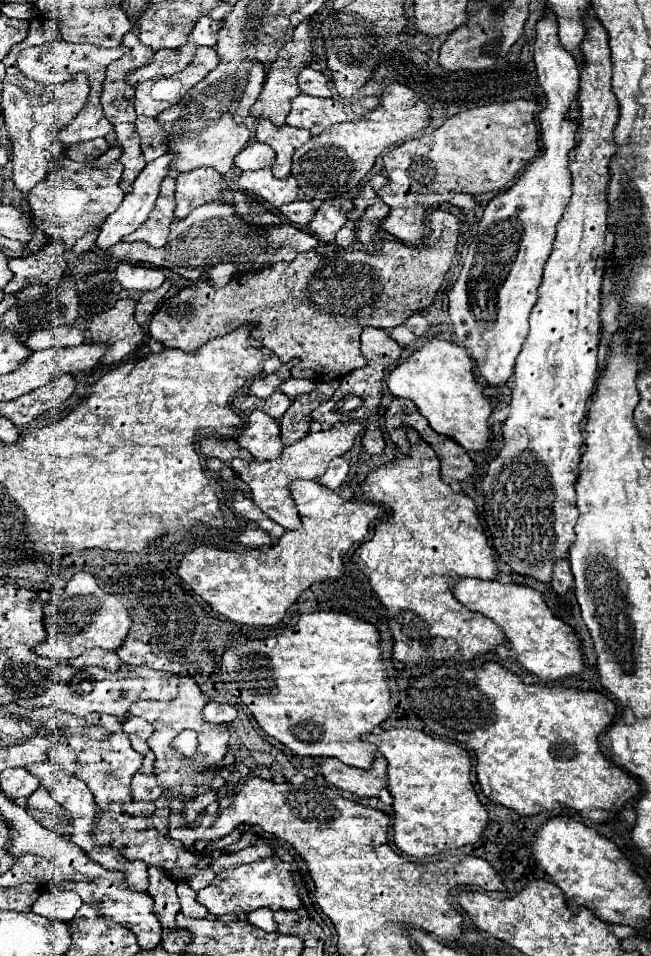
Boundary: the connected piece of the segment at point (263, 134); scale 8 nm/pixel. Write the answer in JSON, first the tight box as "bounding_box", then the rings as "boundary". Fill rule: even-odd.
{"bounding_box":[255,120,311,178],"boundary":[[[259,120],[255,136],[257,136],[257,142],[269,144],[277,152],[273,176],[275,178],[287,178],[291,174],[291,158],[293,158],[295,150],[311,138],[311,132],[291,128],[291,126],[275,128],[269,120]]]}

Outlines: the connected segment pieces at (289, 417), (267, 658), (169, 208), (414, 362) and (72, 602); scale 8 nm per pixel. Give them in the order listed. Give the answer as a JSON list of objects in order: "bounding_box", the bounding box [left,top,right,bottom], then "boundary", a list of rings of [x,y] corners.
[{"bounding_box":[281,380,339,444],"boundary":[[[331,380],[331,394],[323,394],[319,388],[311,394],[303,394],[303,396],[297,396],[289,408],[289,412],[281,418],[281,440],[283,444],[293,444],[297,440],[301,440],[303,436],[309,434],[309,424],[313,422],[311,420],[311,412],[323,404],[325,400],[329,400],[333,396],[333,392],[337,390],[339,382],[337,380]]]},{"bounding_box":[223,612,393,768],"boundary":[[[341,612],[303,614],[295,628],[281,636],[253,642],[253,650],[243,648],[239,652],[229,648],[223,654],[223,678],[229,682],[229,692],[239,696],[253,712],[263,732],[285,744],[291,752],[311,758],[339,758],[355,768],[371,768],[377,748],[363,742],[361,736],[373,732],[393,712],[389,676],[385,674],[379,642],[377,628],[365,620]]]},{"bounding_box":[125,178,175,248],"boundary":[[[167,178],[163,182],[161,194],[159,194],[149,218],[135,232],[127,234],[125,242],[143,240],[155,248],[163,246],[167,242],[169,226],[173,222],[173,210],[175,210],[175,182],[173,182],[173,178]]]},{"bounding_box":[387,340,493,452],"boundary":[[[427,340],[417,352],[413,352],[403,364],[399,364],[387,378],[387,388],[391,394],[399,398],[409,398],[415,402],[417,410],[429,420],[429,426],[437,432],[443,434],[457,444],[461,444],[467,452],[481,452],[489,446],[491,442],[491,428],[489,428],[489,416],[493,412],[491,398],[483,392],[485,388],[477,382],[473,374],[473,360],[469,352],[463,346],[455,346],[447,340]]]},{"bounding_box":[35,572,133,660],"boundary":[[[77,572],[67,582],[65,590],[45,606],[46,638],[45,642],[35,648],[35,652],[53,660],[69,660],[93,648],[117,650],[123,646],[131,624],[133,622],[129,618],[129,612],[121,600],[101,590],[91,574]]]}]

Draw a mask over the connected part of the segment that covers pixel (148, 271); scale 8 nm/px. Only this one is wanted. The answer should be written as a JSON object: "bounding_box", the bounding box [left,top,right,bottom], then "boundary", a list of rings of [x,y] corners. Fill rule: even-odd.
{"bounding_box":[115,262,165,292],"boundary":[[[119,262],[115,268],[115,274],[125,290],[139,290],[139,292],[155,290],[165,280],[163,270],[141,266],[141,264],[131,264],[131,262]]]}

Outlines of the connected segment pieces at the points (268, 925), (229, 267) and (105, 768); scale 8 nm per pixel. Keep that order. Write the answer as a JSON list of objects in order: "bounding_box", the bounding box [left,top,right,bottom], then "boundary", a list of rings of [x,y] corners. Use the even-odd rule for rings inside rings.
[{"bounding_box":[247,908,277,932],"boundary":[[[261,908],[261,910],[255,910],[247,916],[247,920],[267,932],[275,932],[277,926],[275,926],[275,920],[273,920],[273,910],[267,910],[267,908]]]},{"bounding_box":[209,262,237,289],"boundary":[[[223,262],[223,264],[217,264],[217,266],[209,268],[209,280],[216,289],[220,289],[231,280],[231,276],[235,276],[235,272],[237,272],[235,264]]]},{"bounding_box":[5,704,143,810],"boundary":[[[9,704],[5,706],[5,712],[9,714],[17,714],[19,718],[25,718],[29,722],[35,722],[39,726],[43,726],[45,730],[49,732],[67,732],[69,734],[69,740],[67,742],[61,742],[57,744],[53,750],[51,750],[51,758],[71,776],[75,778],[81,778],[89,790],[93,792],[93,796],[97,798],[97,804],[101,810],[109,810],[109,804],[111,802],[131,802],[131,778],[133,774],[141,768],[141,762],[143,762],[143,754],[135,752],[131,748],[131,742],[129,738],[121,732],[121,722],[119,718],[115,716],[107,716],[107,714],[91,714],[91,716],[85,716],[85,718],[73,718],[71,714],[65,714],[65,712],[59,712],[55,708],[41,708],[41,710],[25,710],[25,708],[19,708],[15,704]],[[87,726],[101,726],[105,728],[109,734],[105,740],[93,740],[87,736],[85,728]]]}]

